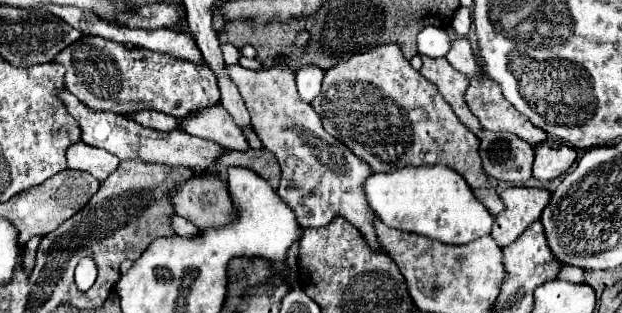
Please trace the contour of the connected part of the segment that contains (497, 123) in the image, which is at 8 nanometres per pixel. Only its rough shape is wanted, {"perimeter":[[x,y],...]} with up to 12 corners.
{"perimeter":[[485,74],[469,78],[465,102],[481,126],[511,132],[531,146],[549,140]]}

